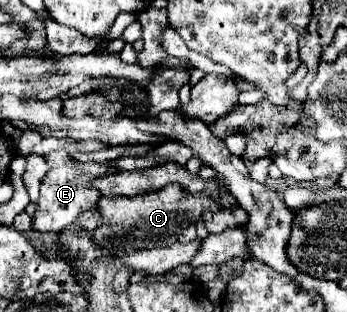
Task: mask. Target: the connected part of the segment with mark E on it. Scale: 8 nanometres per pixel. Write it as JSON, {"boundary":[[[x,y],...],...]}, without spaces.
{"boundary":[[[66,164],[60,168],[50,170],[40,184],[40,198],[36,202],[36,214],[32,218],[34,232],[58,232],[70,226],[82,210],[90,210],[98,204],[100,192],[90,186],[90,174],[82,174],[76,164]]]}

